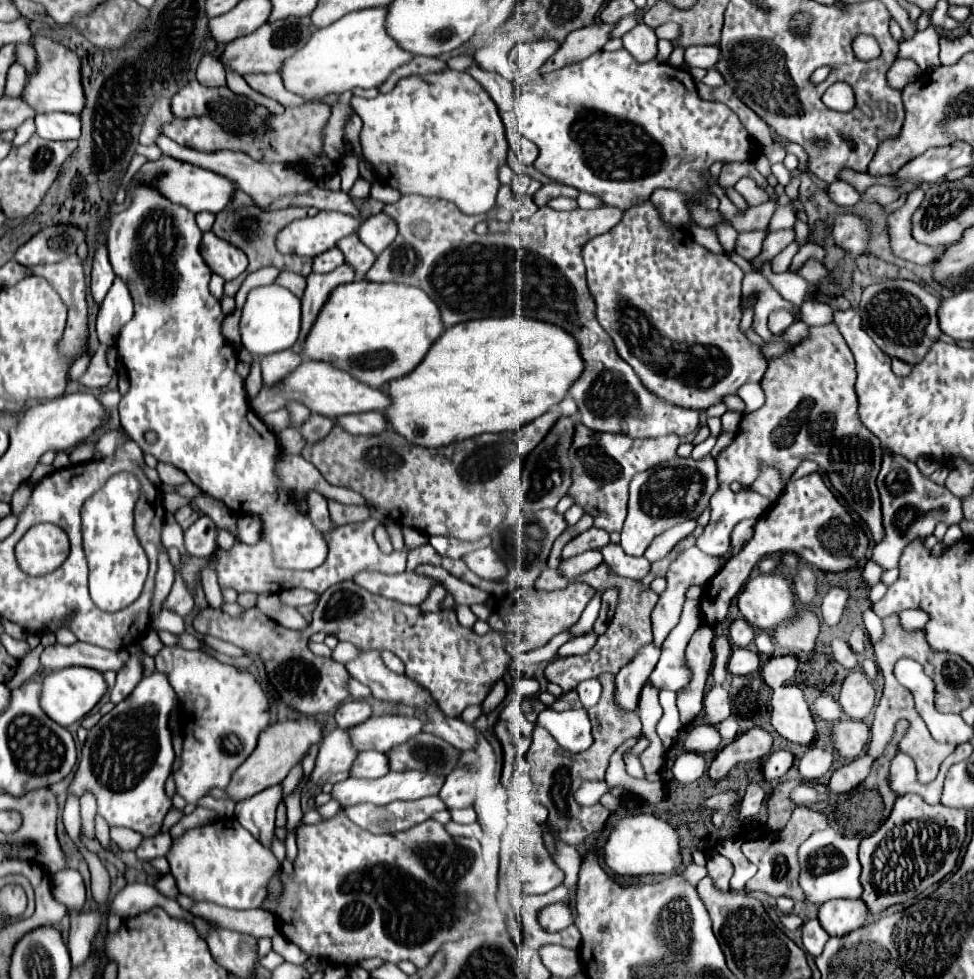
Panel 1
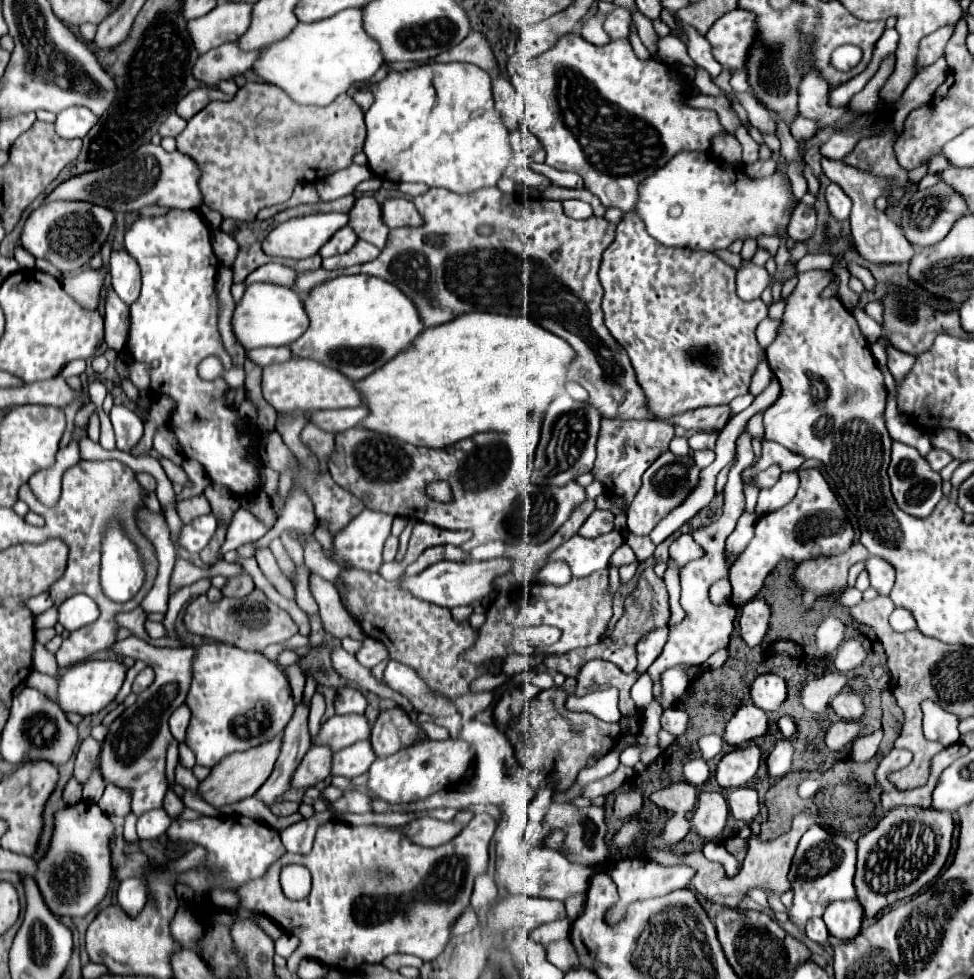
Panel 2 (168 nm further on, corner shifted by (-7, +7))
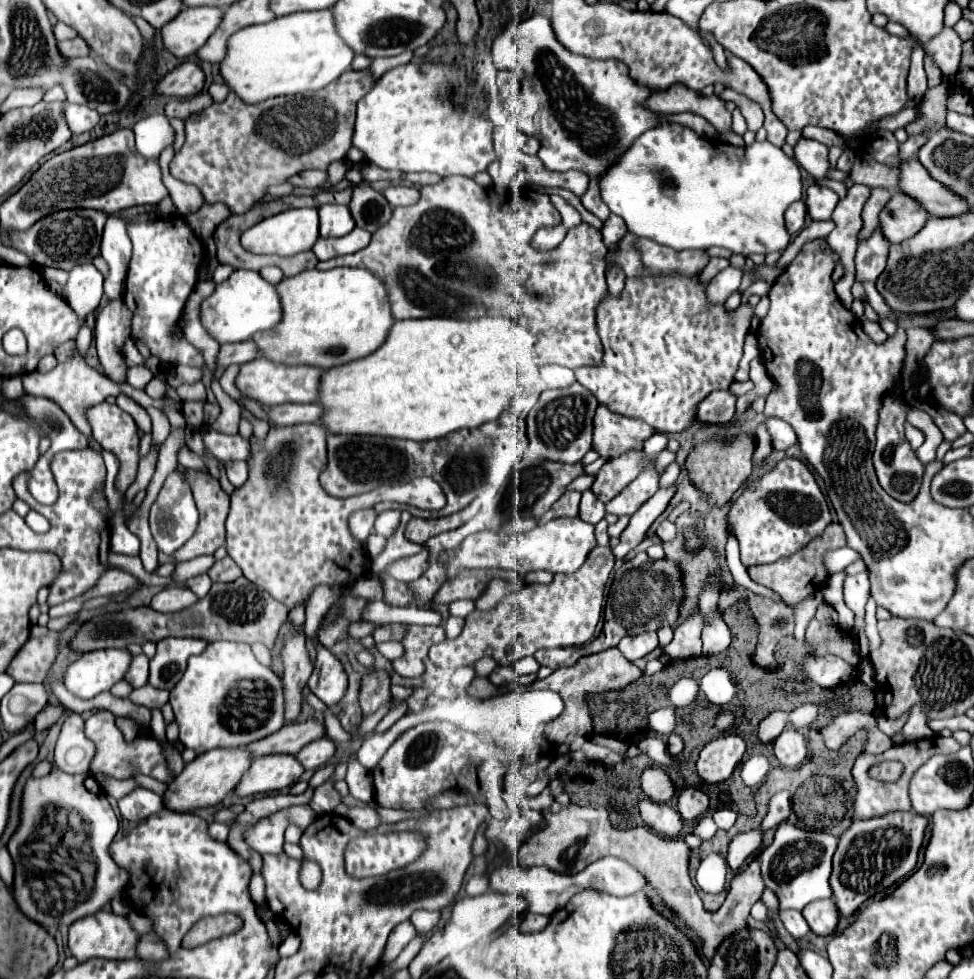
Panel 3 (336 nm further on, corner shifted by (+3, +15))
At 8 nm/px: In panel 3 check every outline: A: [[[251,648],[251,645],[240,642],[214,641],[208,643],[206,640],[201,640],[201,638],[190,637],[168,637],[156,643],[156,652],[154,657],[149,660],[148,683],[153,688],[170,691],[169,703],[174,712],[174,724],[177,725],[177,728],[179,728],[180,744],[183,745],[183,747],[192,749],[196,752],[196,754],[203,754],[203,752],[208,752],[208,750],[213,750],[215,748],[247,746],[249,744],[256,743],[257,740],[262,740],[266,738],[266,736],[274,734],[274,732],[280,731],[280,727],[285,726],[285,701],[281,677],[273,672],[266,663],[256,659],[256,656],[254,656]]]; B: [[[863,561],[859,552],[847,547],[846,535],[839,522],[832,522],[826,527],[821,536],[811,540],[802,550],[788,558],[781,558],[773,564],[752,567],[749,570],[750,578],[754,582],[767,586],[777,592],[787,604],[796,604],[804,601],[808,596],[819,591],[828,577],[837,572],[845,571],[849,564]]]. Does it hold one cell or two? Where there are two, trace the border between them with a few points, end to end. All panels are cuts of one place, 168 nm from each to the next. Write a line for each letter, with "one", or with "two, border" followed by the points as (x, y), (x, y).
A: two, border (208, 643), (200, 653), (193, 654), (187, 660), (180, 679), (171, 691)
B: two, border (846, 547), (834, 548), (823, 557), (823, 564), (831, 574)

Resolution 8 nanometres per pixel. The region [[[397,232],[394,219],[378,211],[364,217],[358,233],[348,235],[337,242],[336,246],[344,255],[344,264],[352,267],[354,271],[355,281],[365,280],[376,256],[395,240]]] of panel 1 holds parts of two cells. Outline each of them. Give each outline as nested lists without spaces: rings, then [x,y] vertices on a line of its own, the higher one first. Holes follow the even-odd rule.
[[[378,211],[376,214],[364,217],[364,221],[356,234],[365,247],[379,256],[395,240],[397,232],[394,219],[390,219],[382,211]]]
[[[357,234],[348,235],[344,239],[340,239],[336,246],[344,255],[344,264],[352,267],[354,280],[364,281],[367,272],[375,263],[376,255],[363,245]]]

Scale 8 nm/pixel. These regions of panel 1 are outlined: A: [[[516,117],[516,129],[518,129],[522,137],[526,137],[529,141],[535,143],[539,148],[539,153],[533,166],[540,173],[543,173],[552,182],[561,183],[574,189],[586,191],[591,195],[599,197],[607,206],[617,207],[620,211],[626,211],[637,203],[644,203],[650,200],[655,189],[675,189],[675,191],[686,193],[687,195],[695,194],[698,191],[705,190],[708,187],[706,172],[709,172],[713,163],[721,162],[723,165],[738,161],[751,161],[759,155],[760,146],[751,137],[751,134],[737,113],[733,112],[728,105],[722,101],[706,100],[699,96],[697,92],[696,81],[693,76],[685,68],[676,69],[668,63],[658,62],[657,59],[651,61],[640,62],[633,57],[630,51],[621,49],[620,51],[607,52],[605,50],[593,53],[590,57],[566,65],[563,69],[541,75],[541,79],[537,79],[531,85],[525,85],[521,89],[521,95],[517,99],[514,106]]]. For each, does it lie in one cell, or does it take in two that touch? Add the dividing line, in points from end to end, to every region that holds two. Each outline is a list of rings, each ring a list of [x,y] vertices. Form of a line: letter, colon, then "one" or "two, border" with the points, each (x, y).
A: one

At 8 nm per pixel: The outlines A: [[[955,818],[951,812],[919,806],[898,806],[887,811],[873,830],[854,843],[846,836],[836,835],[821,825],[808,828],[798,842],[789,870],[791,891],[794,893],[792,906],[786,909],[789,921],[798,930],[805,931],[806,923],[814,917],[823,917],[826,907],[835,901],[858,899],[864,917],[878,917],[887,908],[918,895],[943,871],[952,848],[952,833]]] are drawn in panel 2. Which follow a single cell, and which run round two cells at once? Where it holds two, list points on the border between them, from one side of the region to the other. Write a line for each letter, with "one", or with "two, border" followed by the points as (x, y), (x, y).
A: two, border (857, 843), (852, 879), (856, 898)

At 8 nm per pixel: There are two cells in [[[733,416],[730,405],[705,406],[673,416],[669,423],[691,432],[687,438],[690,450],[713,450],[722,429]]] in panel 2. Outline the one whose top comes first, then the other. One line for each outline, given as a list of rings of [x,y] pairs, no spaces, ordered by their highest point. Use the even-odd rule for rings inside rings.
[[[730,405],[705,406],[673,416],[669,423],[689,432],[712,431],[719,433],[728,425],[731,416],[733,416],[733,412]]]
[[[695,431],[691,432],[687,438],[690,450],[696,451],[713,450],[719,433],[712,431]]]

